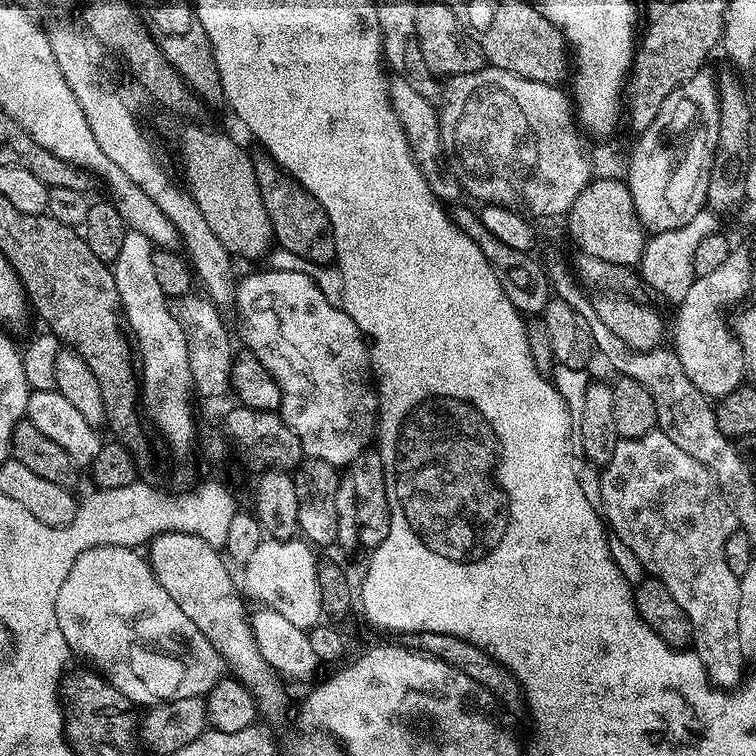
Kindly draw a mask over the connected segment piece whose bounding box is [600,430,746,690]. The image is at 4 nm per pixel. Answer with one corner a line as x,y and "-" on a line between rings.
653,430
642,438
617,439
614,455
600,472
600,485
604,503
602,516
611,535
622,538
622,542
634,550
634,558
642,562
645,573
653,580
660,580
662,586
674,594
678,606
686,610
692,623
694,651
709,680
721,690
739,689
746,664
742,646
738,646
740,577
730,571
730,566
726,566
726,538
737,531
738,525
736,515
720,493
710,470
706,470
698,458
674,446
664,432

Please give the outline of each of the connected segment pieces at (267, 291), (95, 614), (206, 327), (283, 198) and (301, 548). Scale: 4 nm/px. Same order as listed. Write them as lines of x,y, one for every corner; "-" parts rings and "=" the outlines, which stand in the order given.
252,272
235,285
234,307
240,319
243,347
266,366
280,391
278,415
294,430
305,457
350,466
373,443
378,432
378,393
370,344
343,308
330,306
327,296
307,272
=
97,546
83,552
74,562
74,566
70,566
70,574
66,574
66,582
62,582
62,590
58,590
56,613
58,614
58,630
62,630
62,638
66,638
69,649
75,655
77,652
82,659
89,660
92,663
89,665
95,671
103,674
108,683
113,684
119,692
126,694
126,698
130,698
133,705
151,706
178,698
194,698
195,696
202,698
225,675
226,665
218,654
218,650
214,650
214,646
210,646
210,642
206,642
206,634
202,634
202,630
198,630
198,626
194,626
194,622
190,622
190,618
186,618
186,614
182,614
178,602
174,602
174,598
170,598
170,594
166,594
166,590
162,590
158,578
152,572
151,563
139,551
131,548
=
189,294
177,296
170,307
178,326
182,326
182,334
186,334
186,350
190,358
192,371
192,387
204,396
220,396
230,388
230,370
234,347
228,337
228,328
220,317
221,309
212,300
203,295
=
257,151
251,153
252,165
262,194
262,206
266,206
266,214
270,214
275,243
286,252
298,254
312,263
331,265
336,259
336,239
326,210
314,194
307,192
286,169
280,167
271,153
=
300,538
295,540
264,539
258,546
258,550
254,550
254,554
250,554
250,558
242,565
245,588
243,591
249,597
252,595
257,600
257,605
282,614
282,618
294,622
294,626
305,630
314,627
321,623
322,613
320,611
320,595
318,594
318,570
316,569
318,556
312,552
315,552
313,545

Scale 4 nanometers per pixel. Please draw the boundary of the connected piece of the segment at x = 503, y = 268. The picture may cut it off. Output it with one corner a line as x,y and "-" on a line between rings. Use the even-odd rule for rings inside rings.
464,202
457,203
456,209
451,209
450,215
456,225
462,229
478,246
478,250
482,250
482,254
488,261
492,263
492,269
496,272
498,282
504,288
506,298
510,298
510,302
521,314
540,314
543,313
550,297
550,285
548,283
547,271
535,260
531,251
523,252
522,250
510,250
510,246
506,246
506,242
496,238
480,221
479,211
474,207
467,208

